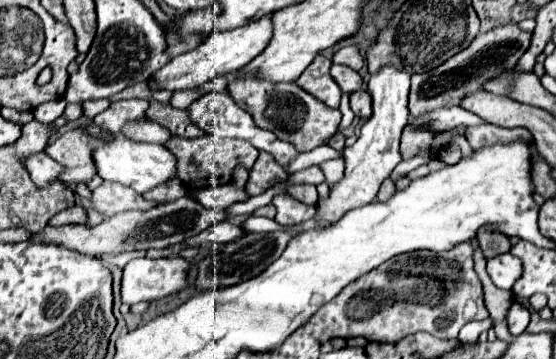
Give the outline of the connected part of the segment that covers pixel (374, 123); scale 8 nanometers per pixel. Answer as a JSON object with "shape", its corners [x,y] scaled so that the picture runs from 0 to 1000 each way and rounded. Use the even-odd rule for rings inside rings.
{"shape":[[[687,189],[676,212],[662,228],[665,267],[669,267],[669,323],[651,351],[647,379],[640,401],[619,412],[619,446],[622,446],[622,479],[619,496],[594,524],[594,546],[579,563],[572,563],[572,596],[568,607],[583,607],[590,624],[612,613],[619,591],[629,579],[655,574],[669,563],[680,540],[683,513],[701,490],[701,479],[712,468],[719,440],[719,379],[723,357],[734,345],[734,251],[737,251],[737,206],[716,201],[712,189]]]}

